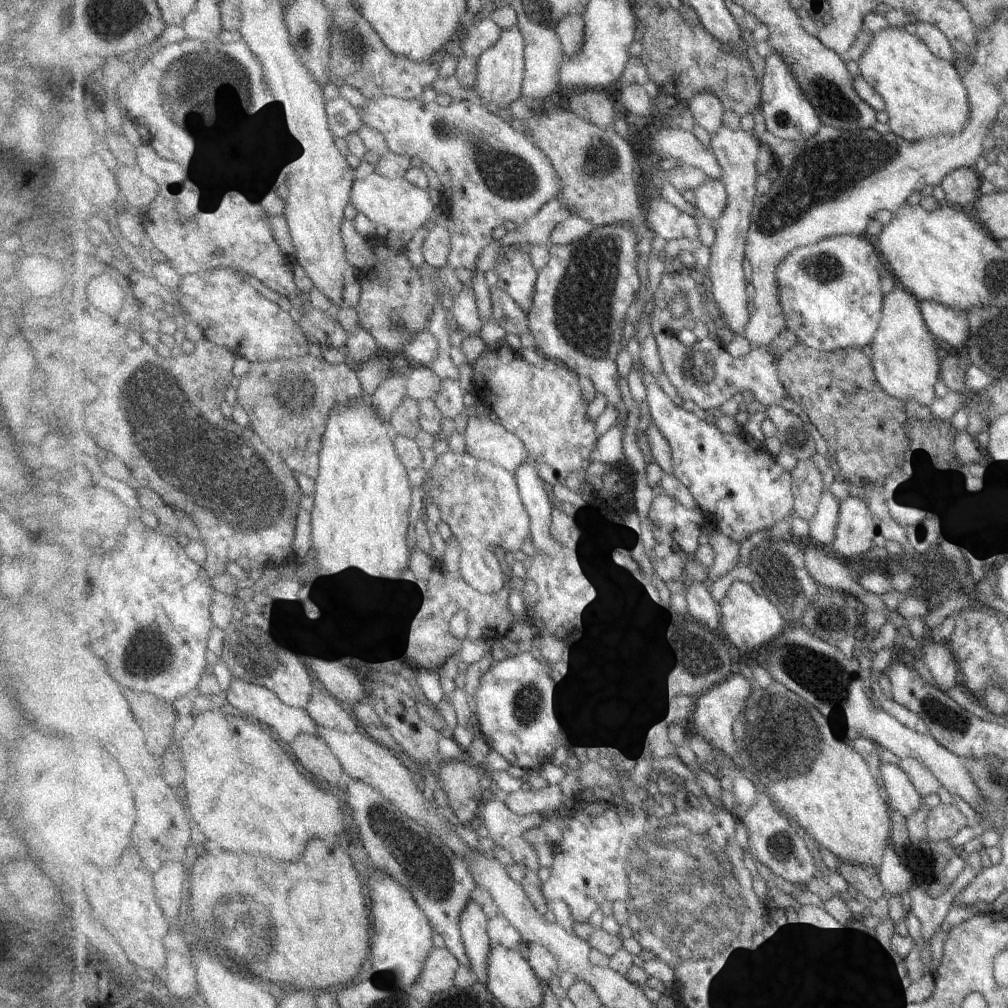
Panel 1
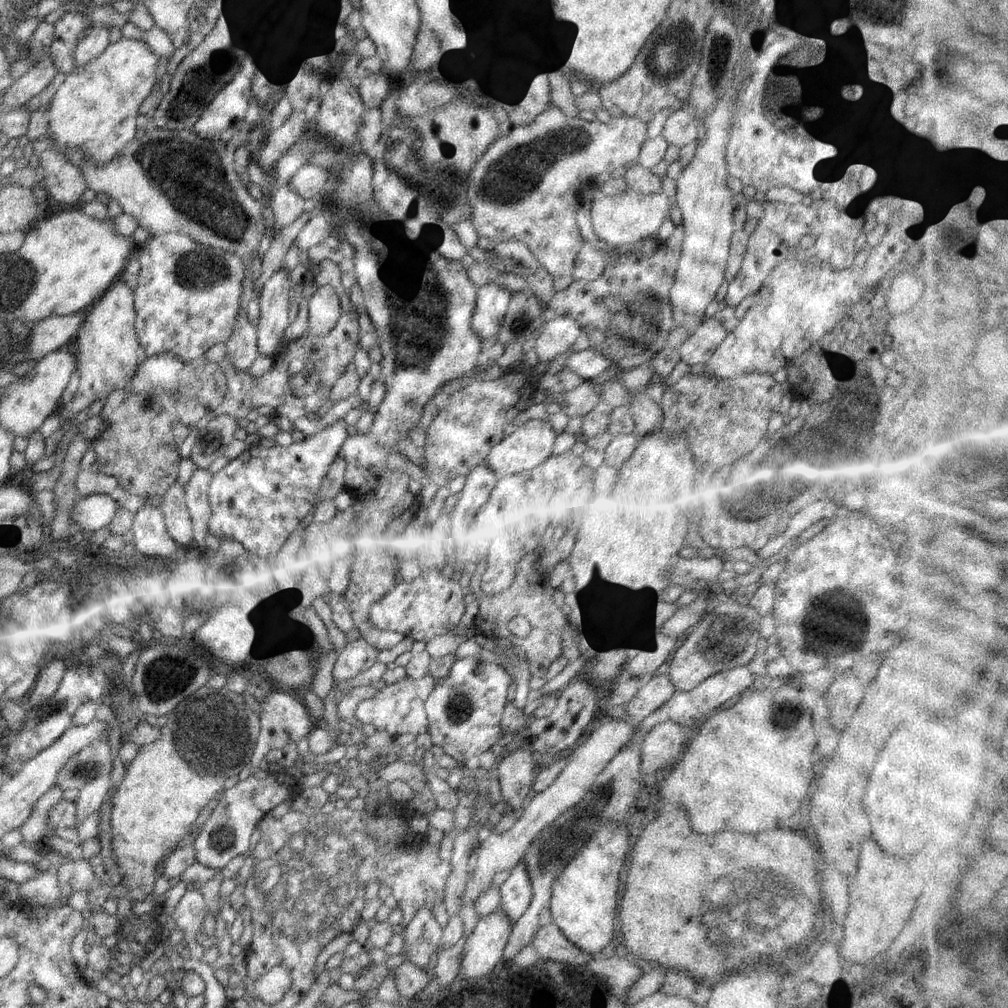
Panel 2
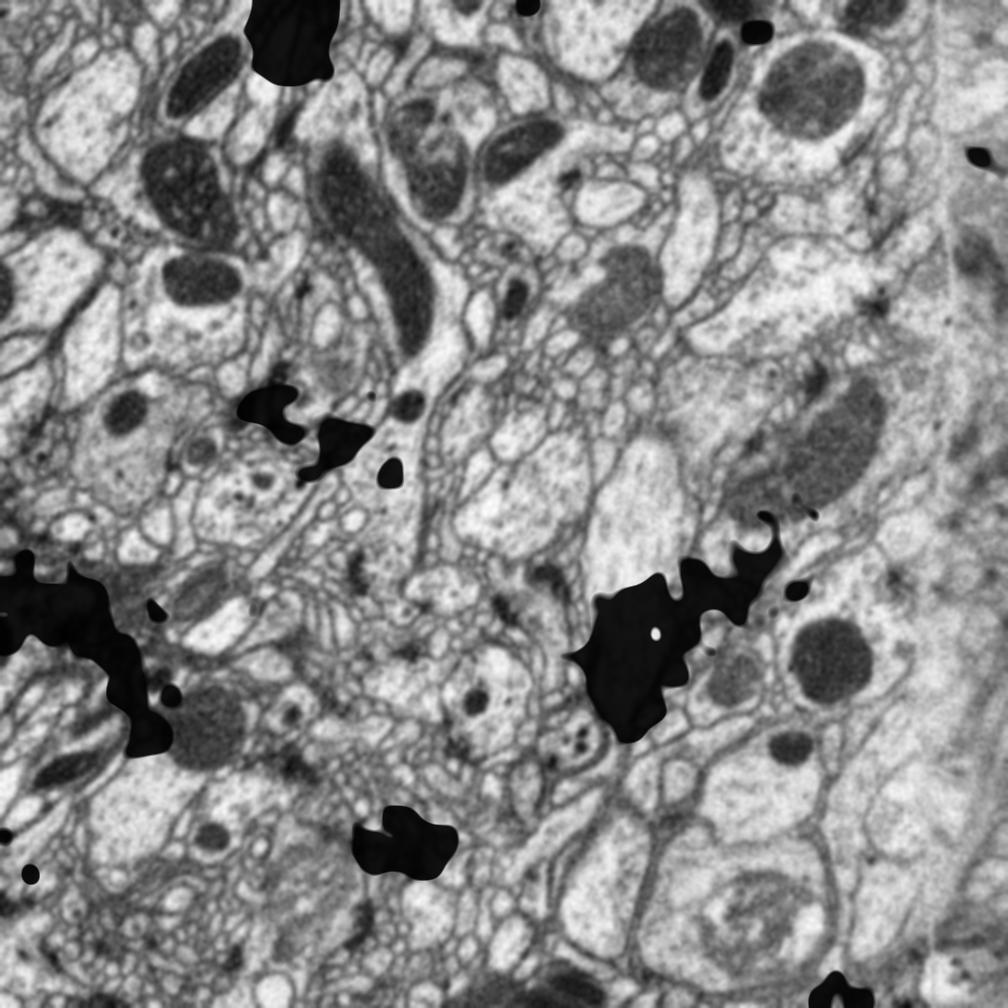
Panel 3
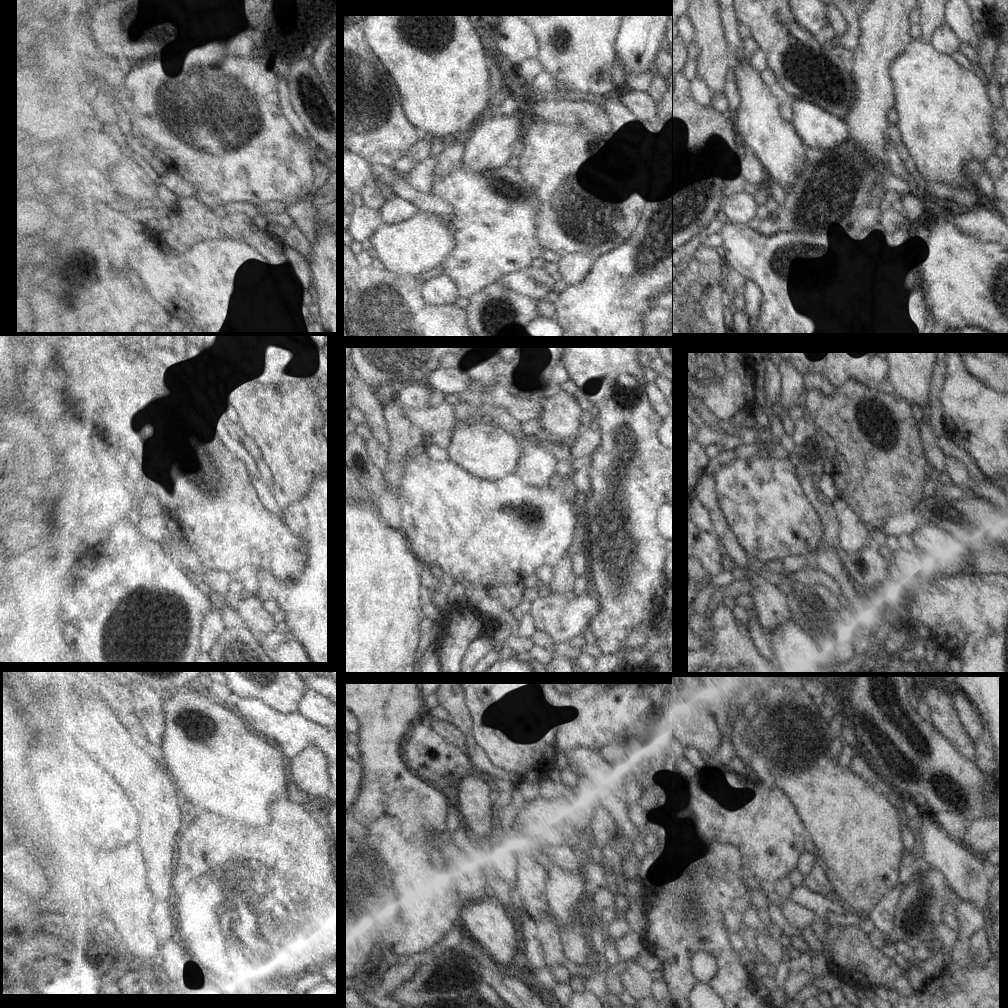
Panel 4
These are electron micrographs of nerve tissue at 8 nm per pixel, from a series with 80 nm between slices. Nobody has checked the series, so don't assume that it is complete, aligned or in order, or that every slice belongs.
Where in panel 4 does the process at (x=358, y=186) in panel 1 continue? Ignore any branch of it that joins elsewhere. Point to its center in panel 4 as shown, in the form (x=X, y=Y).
(x=414, y=247)

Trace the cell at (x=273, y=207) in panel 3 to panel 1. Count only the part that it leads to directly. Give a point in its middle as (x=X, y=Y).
(x=711, y=199)

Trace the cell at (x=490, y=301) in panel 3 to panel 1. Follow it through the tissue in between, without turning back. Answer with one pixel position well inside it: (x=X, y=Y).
(x=516, y=274)

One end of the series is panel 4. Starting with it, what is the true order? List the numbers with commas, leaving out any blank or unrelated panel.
4, 3, 2, 1

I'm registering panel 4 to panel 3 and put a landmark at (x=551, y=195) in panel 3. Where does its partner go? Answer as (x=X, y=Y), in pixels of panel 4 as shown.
(x=462, y=235)

